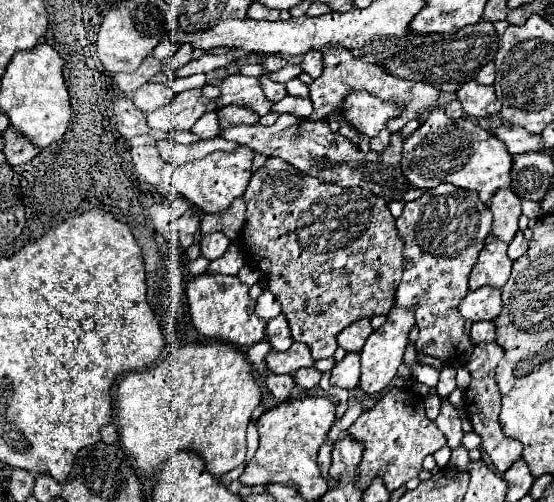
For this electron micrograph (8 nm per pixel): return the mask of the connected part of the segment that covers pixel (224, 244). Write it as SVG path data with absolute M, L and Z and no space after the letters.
M215 232L209 236L201 238L201 254L209 260L217 260L225 254L225 250L229 248L229 238L223 232Z

